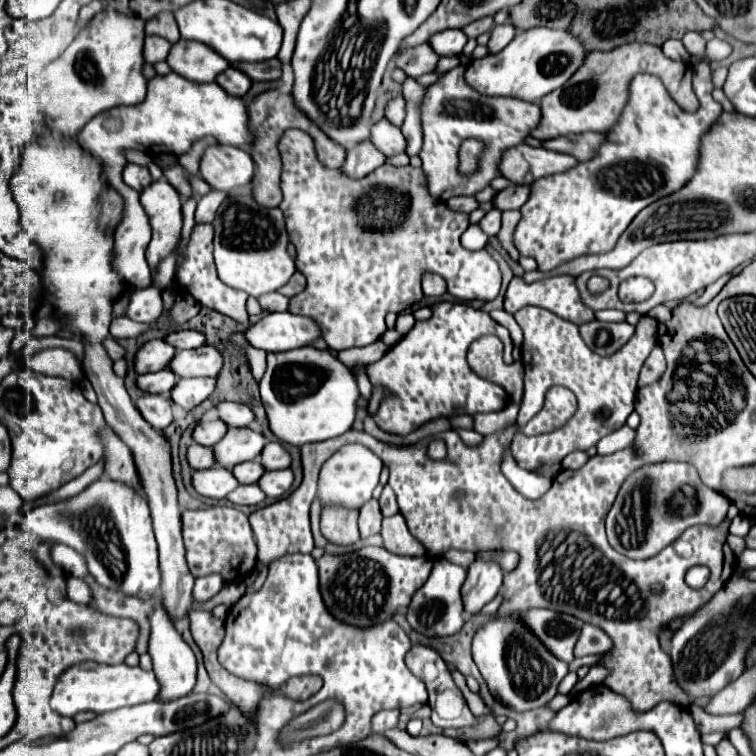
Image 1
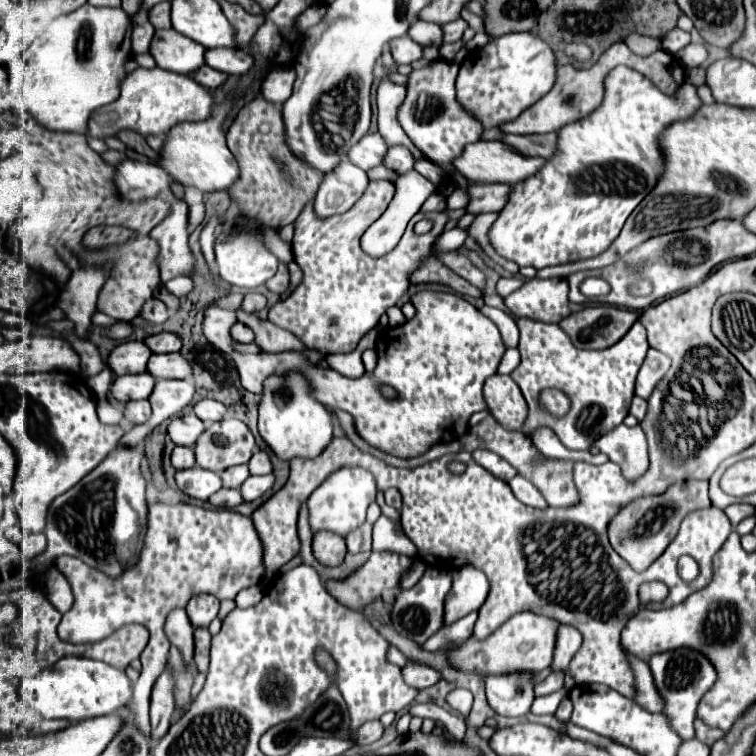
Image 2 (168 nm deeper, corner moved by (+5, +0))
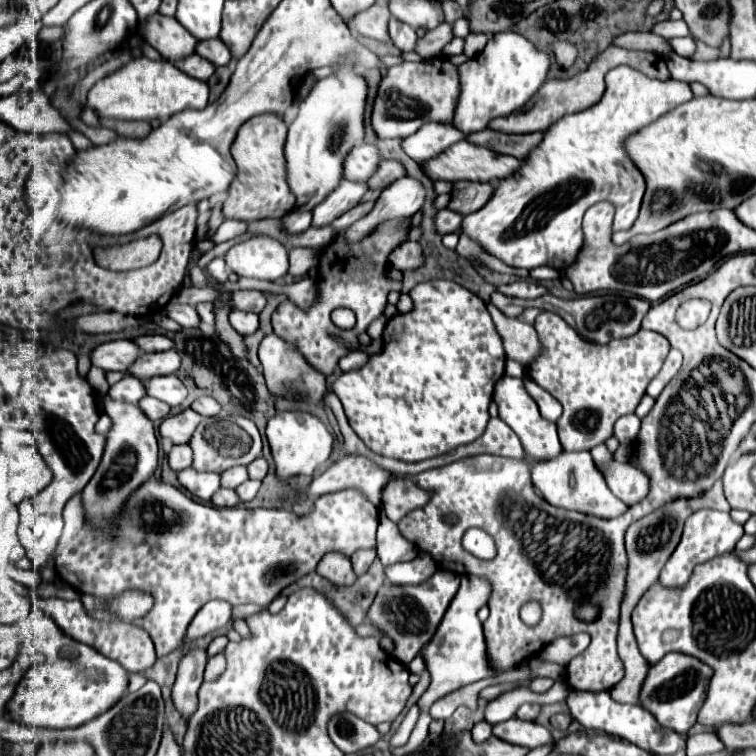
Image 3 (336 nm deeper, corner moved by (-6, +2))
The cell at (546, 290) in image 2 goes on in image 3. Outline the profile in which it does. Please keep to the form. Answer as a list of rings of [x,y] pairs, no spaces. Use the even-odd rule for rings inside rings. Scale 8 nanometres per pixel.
[[[515,281],[509,285],[501,285],[499,291],[511,297],[519,297],[519,299],[535,299],[535,297],[541,297],[547,289],[545,285],[535,283],[535,281]]]

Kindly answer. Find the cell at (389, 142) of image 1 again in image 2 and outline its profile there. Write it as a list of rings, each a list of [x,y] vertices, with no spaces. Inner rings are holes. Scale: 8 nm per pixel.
[[[368,133],[364,135],[364,139],[360,139],[360,143],[356,143],[346,159],[352,161],[352,165],[360,167],[362,171],[370,171],[372,167],[382,163],[382,157],[386,155],[388,147],[384,143],[384,139],[380,137],[380,133]]]

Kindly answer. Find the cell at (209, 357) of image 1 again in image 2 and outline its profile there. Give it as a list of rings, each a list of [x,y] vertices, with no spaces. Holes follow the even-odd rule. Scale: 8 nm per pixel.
[[[180,353],[152,355],[146,371],[156,375],[156,379],[188,379],[192,375],[190,363]]]

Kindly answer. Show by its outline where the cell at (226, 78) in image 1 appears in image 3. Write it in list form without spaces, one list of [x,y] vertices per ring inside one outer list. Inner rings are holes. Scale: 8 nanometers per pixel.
[[[197,53],[191,55],[187,61],[179,61],[177,65],[181,71],[187,71],[187,75],[201,79],[201,81],[209,81],[209,77],[215,73],[215,65],[209,63],[207,59],[199,57]]]

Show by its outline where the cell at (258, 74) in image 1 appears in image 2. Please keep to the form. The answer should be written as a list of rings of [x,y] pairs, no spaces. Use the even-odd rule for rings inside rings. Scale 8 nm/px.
[[[216,47],[216,51],[204,53],[204,63],[228,75],[244,75],[252,67],[252,57],[244,49],[236,49],[236,47],[218,49]]]

